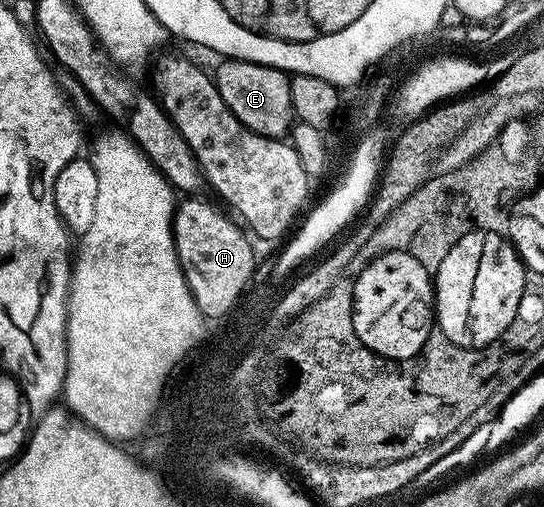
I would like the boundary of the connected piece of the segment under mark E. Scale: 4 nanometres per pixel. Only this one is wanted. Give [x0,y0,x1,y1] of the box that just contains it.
[214,58,294,138]

